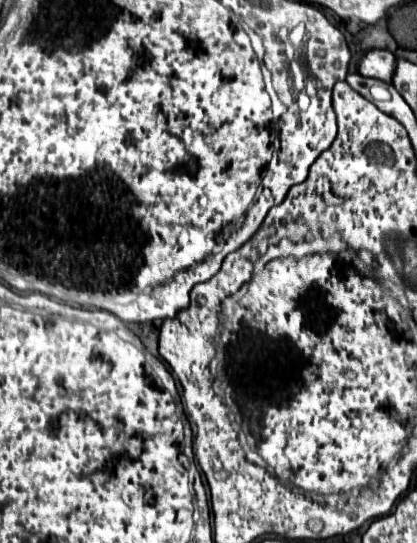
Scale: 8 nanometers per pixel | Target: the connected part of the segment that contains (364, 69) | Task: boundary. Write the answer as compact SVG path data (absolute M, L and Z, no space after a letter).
M370 49L358 61L358 73L364 77L374 77L380 81L392 81L396 57L386 49Z

